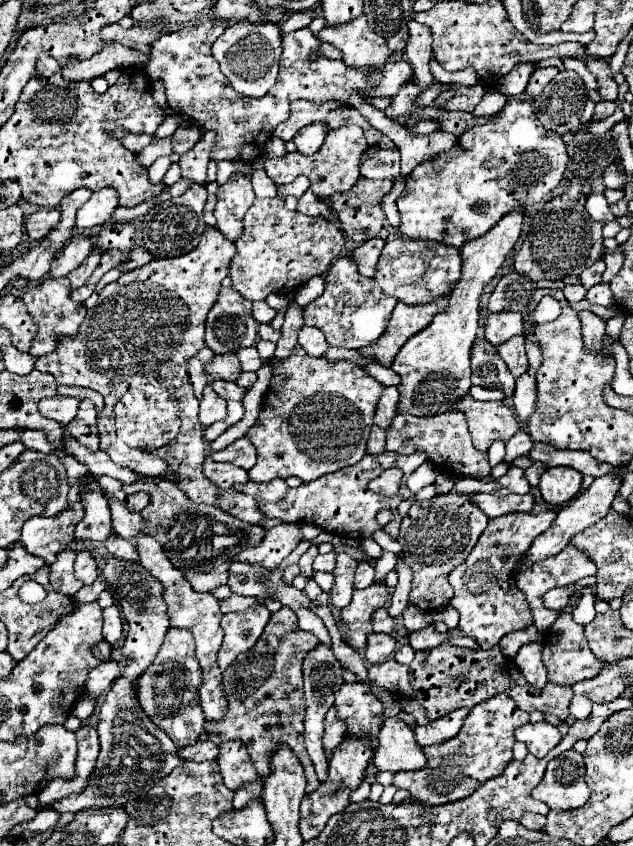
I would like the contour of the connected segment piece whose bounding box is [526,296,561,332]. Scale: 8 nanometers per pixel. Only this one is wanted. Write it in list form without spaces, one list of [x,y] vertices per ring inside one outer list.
[[[544,296],[540,301],[540,304],[536,306],[536,309],[530,314],[528,320],[526,320],[526,331],[530,332],[533,324],[541,324],[549,321],[553,321],[561,314],[561,307],[559,302],[552,298],[552,296]]]

